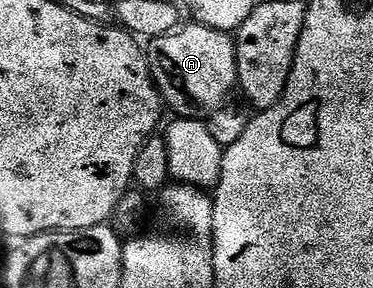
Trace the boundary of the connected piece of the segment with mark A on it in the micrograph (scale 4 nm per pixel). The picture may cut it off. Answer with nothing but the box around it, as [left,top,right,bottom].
[146,22,237,120]

